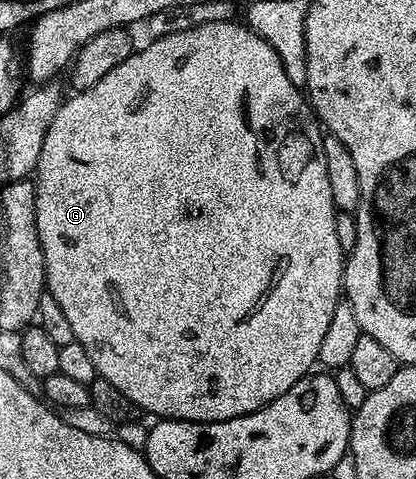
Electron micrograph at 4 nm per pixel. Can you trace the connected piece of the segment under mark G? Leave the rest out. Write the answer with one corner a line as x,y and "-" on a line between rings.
218,21
210,25
198,25
194,29
186,29
182,33
170,33
161,39
152,39
144,48
133,50
122,65
114,65
102,81
90,85
90,89
76,91
69,94
60,104
58,113
54,113
54,121
50,121
50,129
44,131
42,153
38,157
38,165
34,172
36,185
36,224
38,225
38,241
42,245
44,258
44,282
47,294
58,301
66,321
70,321
70,329
74,329
76,343
86,349
90,361
94,361
94,369
99,378
110,381
121,393
126,393
130,401
141,412
149,411
152,417
167,417
170,419
189,419
195,423
213,423
226,421
234,417
242,417
246,413
254,413
265,407
270,401
285,395
299,379
303,379
317,366
322,340
326,329
330,325
334,309
342,301
342,288
344,286
344,265
346,252
338,245
338,236
335,233
334,197
330,193
330,180
326,174
326,153
324,152
325,132
322,124
312,110
305,92
286,77
286,69
278,57
278,53
267,41
254,33
251,27
240,21

